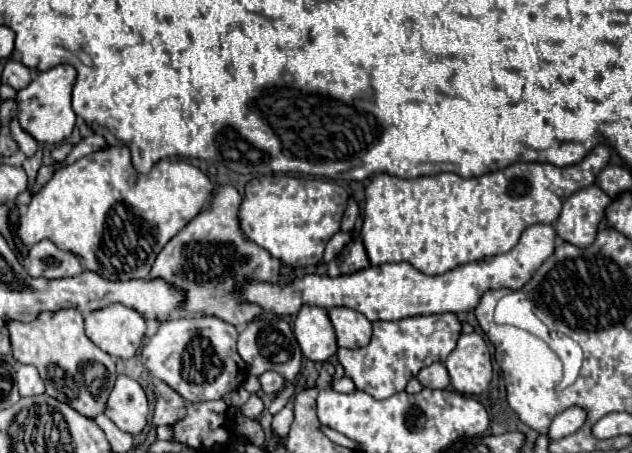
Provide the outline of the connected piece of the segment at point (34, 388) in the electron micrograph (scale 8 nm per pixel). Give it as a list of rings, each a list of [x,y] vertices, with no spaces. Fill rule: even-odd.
[[[21,365],[17,371],[17,383],[19,383],[19,393],[21,397],[29,395],[41,395],[45,393],[45,385],[33,365]]]

